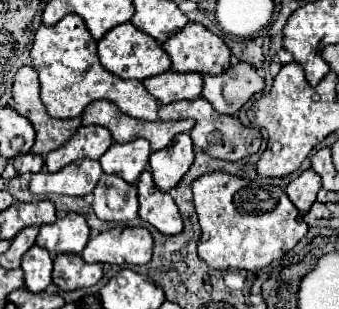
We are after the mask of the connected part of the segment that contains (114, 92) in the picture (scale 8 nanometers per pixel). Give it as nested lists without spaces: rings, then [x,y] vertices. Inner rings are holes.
[[[65,16],[55,26],[41,24],[31,46],[31,66],[39,74],[41,100],[51,118],[75,118],[89,102],[111,100],[121,112],[139,120],[157,120],[159,104],[139,80],[121,80],[109,74],[97,56],[97,42],[91,38],[81,16]]]

